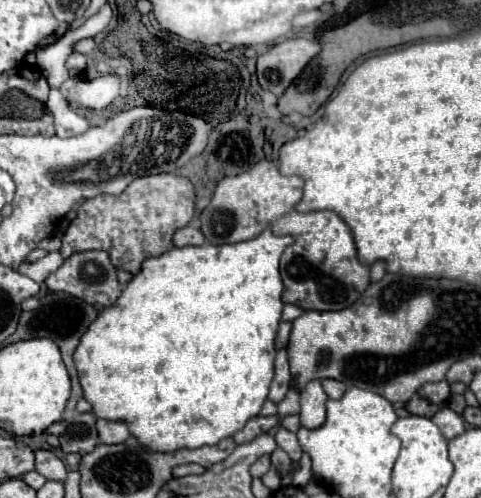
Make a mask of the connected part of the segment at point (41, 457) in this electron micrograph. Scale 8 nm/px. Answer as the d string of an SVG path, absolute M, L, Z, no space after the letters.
M35 451L35 469L49 481L65 481L67 479L67 469L63 461L53 455L51 451Z

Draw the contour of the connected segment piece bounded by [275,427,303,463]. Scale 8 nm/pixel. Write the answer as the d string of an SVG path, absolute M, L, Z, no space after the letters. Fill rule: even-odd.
M279 427L277 435L275 435L275 441L277 441L277 447L281 447L295 463L299 463L303 451L301 451L301 447L299 447L299 441L297 441L297 435L295 435L295 433Z

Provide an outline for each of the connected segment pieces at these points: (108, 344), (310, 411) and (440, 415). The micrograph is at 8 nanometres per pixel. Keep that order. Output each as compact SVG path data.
M265 229L259 237L241 241L241 243L229 243L229 245L201 245L201 247L173 247L169 253L163 253L161 257L149 257L143 261L139 273L127 283L119 299L105 307L93 325L85 331L81 337L73 361L79 373L79 383L83 389L85 399L93 405L93 413L99 419L109 421L121 421L129 427L131 435L137 437L145 447L151 451L177 451L177 449L199 449L203 445L217 445L221 439L233 437L237 431L243 429L243 425L259 415L269 385L273 379L273 361L275 361L275 335L281 321L283 301L281 301L281 275L279 275L279 259L287 245L293 243L293 237L277 237L269 229Z
M311 381L303 391L301 391L301 425L307 429L321 427L325 421L325 403L327 403L327 393L321 387L321 381Z
M441 407L435 413L433 423L441 429L445 439L453 439L453 437L457 437L457 435L461 435L465 431L465 421L455 411L451 411L449 407Z

